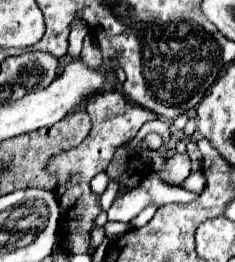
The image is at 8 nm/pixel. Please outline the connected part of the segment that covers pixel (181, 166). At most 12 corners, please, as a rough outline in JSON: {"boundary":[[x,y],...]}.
{"boundary":[[176,153],[158,177],[182,185],[190,175],[190,157]]}

